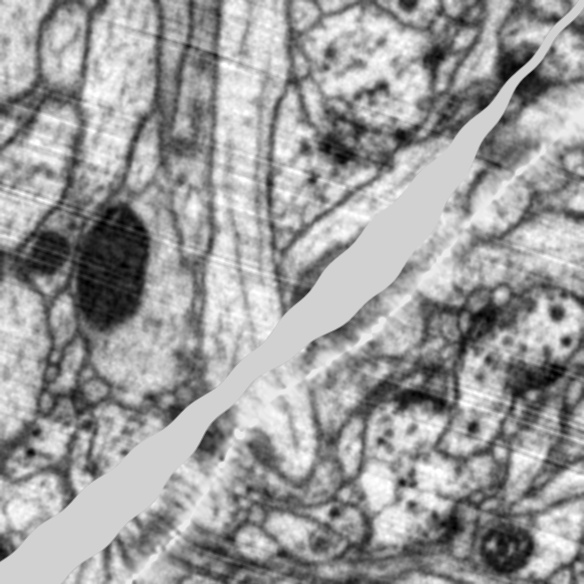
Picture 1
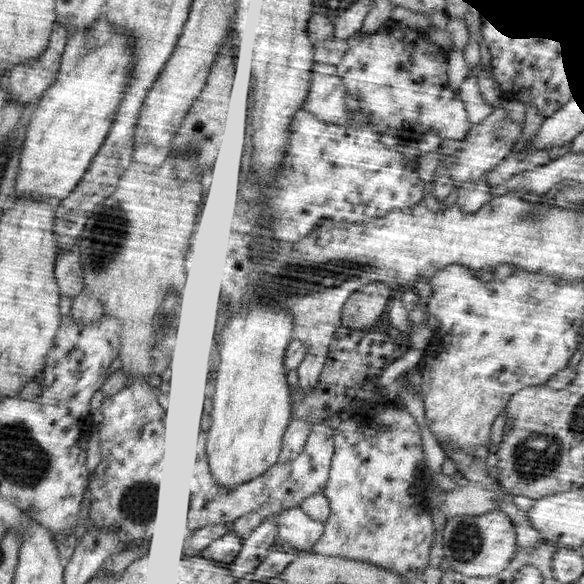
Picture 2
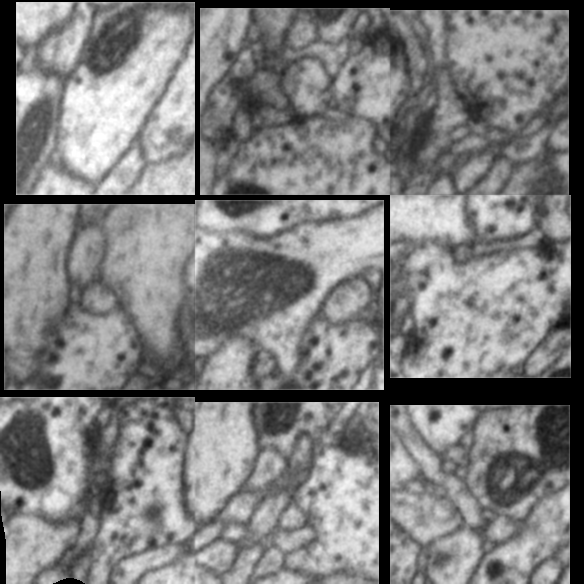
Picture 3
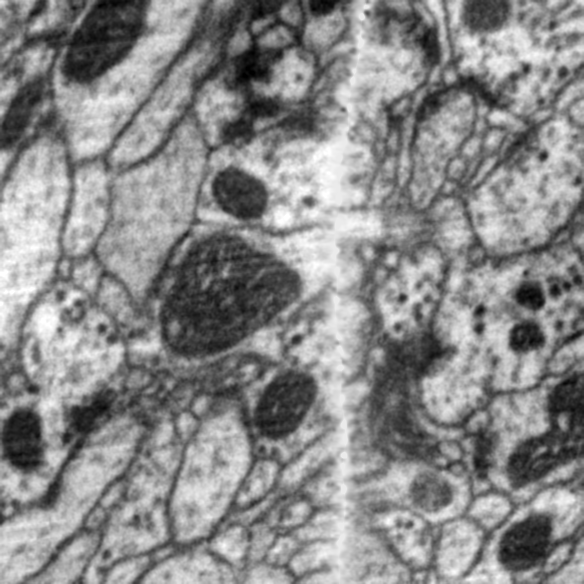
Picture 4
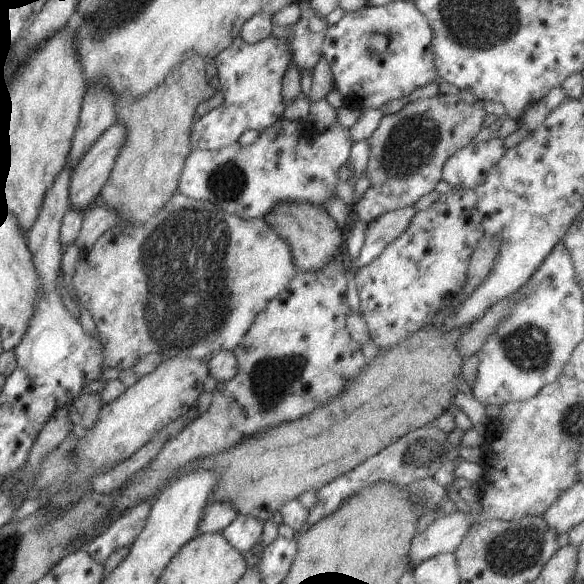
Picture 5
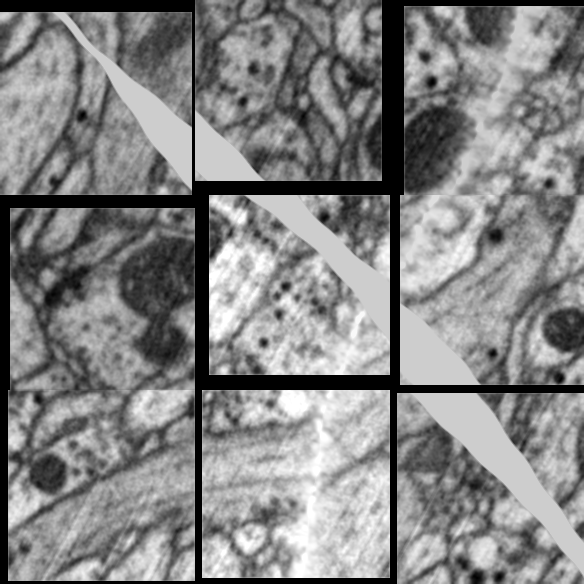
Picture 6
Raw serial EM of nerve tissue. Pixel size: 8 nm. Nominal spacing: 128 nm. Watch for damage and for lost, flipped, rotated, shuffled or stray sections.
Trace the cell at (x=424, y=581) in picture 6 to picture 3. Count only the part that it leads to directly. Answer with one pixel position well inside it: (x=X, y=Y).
(x=449, y=566)

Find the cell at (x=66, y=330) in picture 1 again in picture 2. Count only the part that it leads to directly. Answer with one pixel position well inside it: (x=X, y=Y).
(x=68, y=266)

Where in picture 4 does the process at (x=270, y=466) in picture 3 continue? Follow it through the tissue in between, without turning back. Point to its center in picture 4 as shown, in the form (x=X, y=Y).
(x=260, y=482)

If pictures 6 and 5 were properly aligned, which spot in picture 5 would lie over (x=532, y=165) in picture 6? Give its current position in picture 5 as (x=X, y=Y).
(x=502, y=179)

